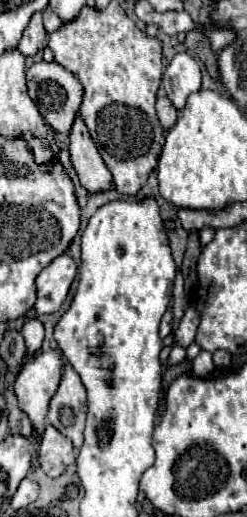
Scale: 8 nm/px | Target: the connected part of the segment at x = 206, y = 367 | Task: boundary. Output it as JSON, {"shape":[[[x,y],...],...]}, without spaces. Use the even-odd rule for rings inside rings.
{"shape":[[[201,351],[195,359],[193,359],[193,369],[191,369],[197,377],[209,377],[215,371],[215,365],[211,361],[211,353],[209,351]]]}

